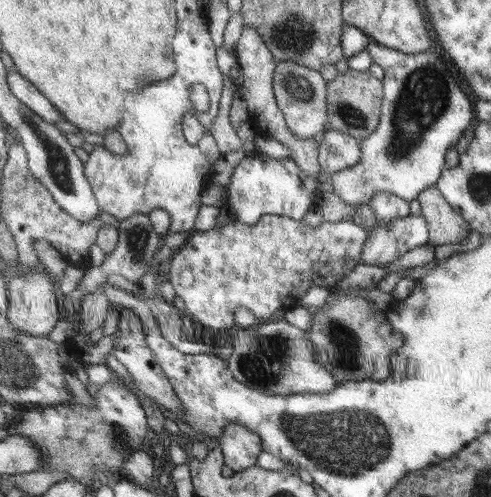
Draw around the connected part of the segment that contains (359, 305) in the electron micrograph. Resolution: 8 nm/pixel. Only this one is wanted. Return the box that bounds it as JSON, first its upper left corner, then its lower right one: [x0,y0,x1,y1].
[306,285,404,382]

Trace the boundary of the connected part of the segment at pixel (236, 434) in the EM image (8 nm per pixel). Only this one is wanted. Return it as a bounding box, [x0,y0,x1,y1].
[217,424,263,472]

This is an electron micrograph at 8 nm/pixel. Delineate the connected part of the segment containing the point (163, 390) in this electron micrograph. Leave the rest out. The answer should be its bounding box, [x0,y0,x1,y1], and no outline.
[111,307,185,421]

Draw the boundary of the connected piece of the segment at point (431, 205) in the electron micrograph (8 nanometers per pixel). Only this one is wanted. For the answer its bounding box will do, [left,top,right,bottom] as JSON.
[418,185,471,247]

